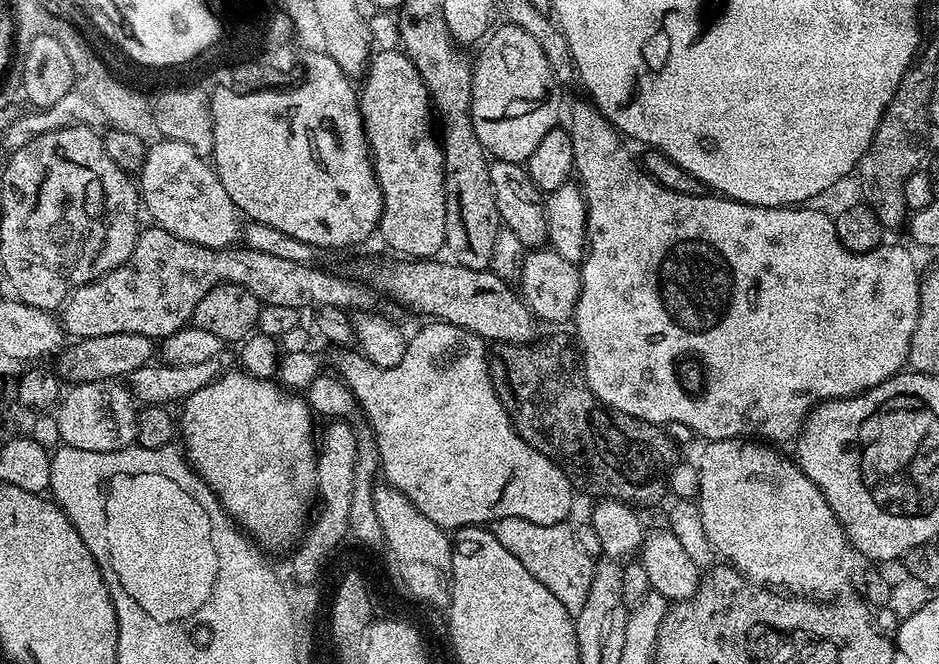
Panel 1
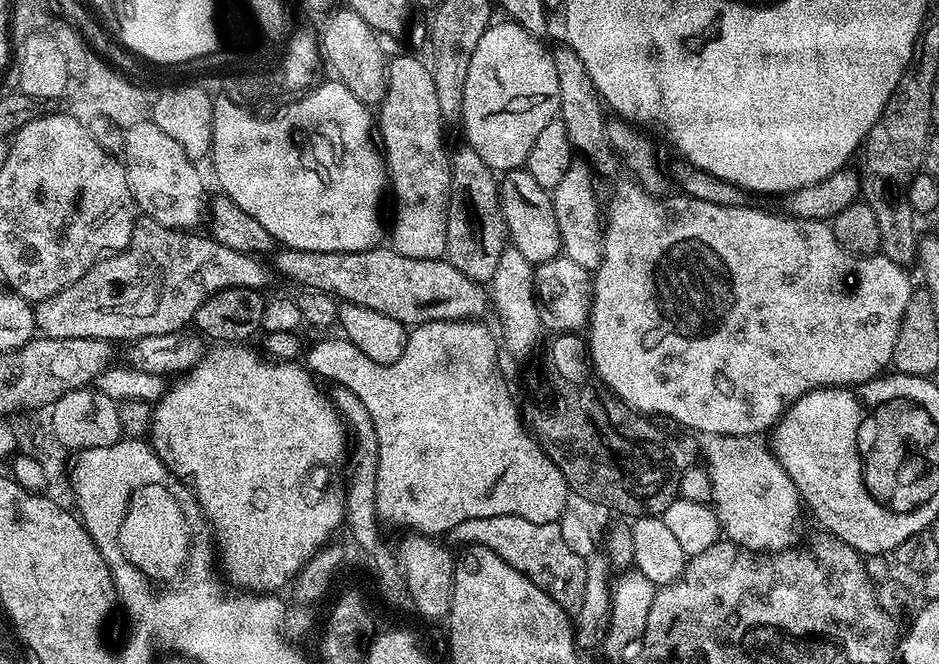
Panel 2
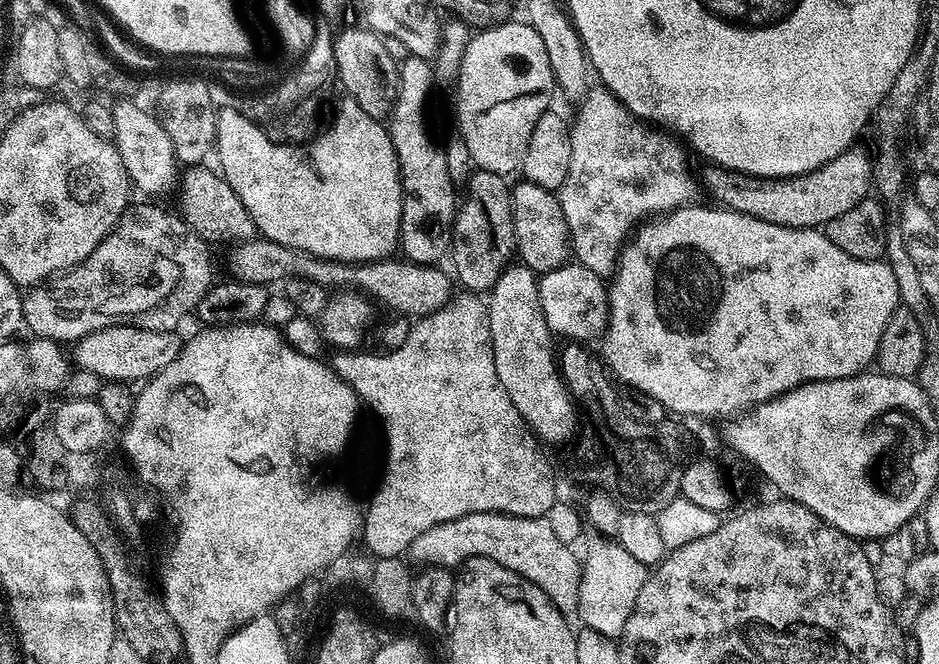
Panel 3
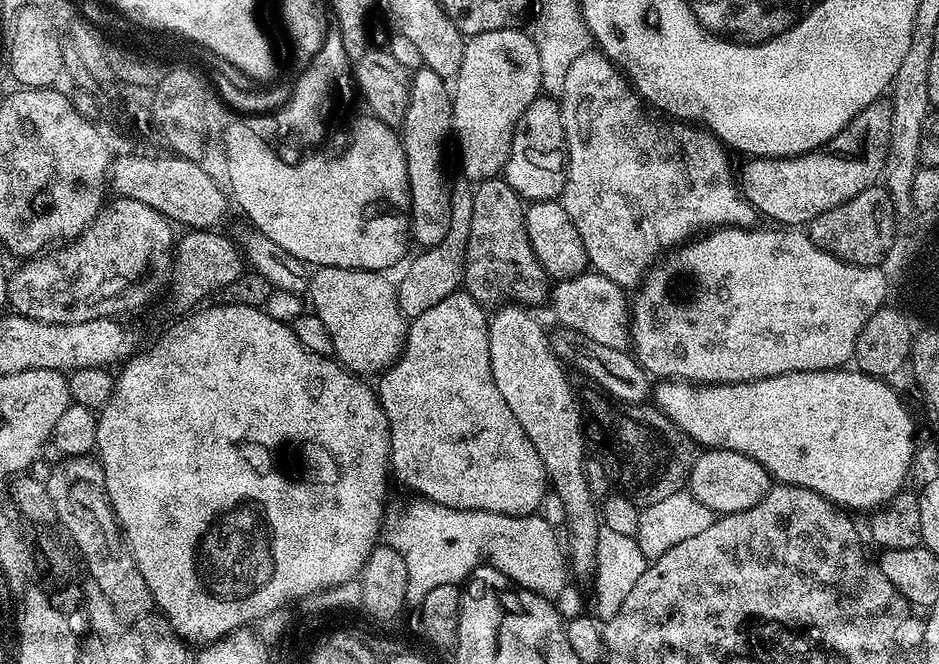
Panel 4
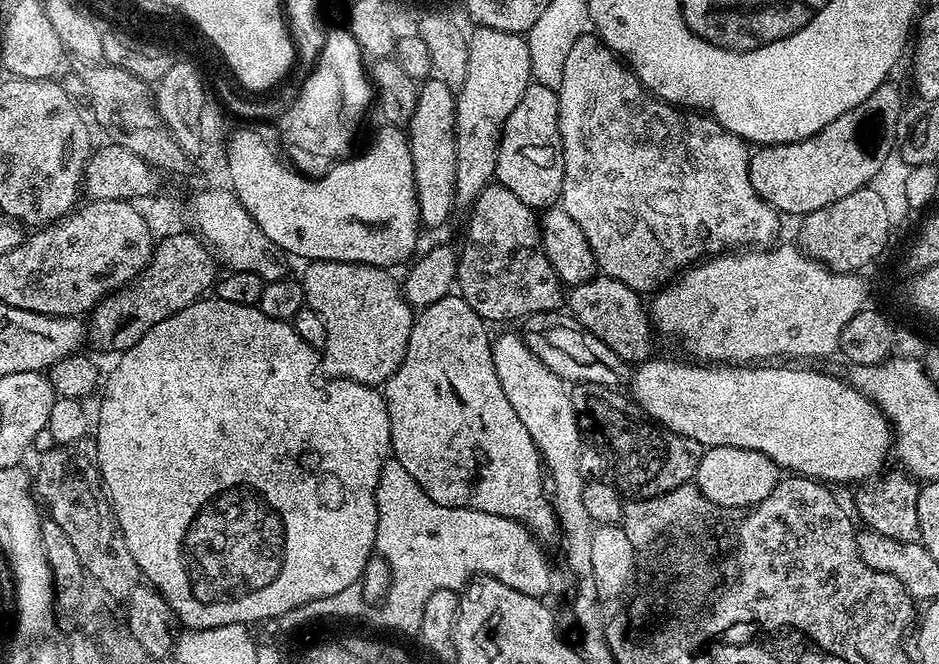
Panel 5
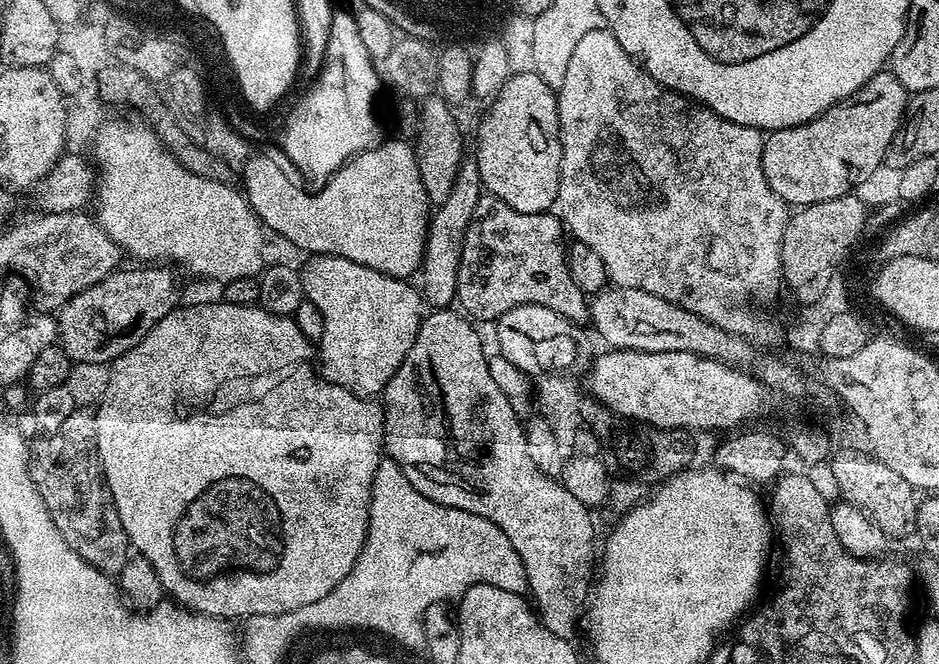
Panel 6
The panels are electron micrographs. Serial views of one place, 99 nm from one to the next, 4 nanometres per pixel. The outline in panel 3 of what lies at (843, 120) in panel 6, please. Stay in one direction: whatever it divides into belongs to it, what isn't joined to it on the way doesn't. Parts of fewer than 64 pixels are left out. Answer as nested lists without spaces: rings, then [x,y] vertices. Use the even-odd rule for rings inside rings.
[[[860,146],[847,148],[842,154],[820,168],[801,176],[751,176],[738,170],[708,166],[702,176],[702,184],[708,187],[717,205],[729,212],[741,212],[762,222],[774,222],[774,226],[787,228],[820,228],[830,218],[838,218],[858,206],[869,195],[868,187],[874,181],[874,160]]]

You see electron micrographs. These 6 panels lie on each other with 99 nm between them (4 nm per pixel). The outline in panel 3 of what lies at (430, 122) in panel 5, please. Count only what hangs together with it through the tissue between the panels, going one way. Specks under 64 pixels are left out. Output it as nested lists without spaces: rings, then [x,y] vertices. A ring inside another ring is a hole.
[[[410,55],[399,61],[400,89],[396,105],[386,127],[394,142],[400,167],[400,185],[404,191],[402,222],[400,223],[399,251],[411,263],[429,266],[449,255],[452,246],[452,230],[458,211],[458,189],[451,184],[446,170],[446,154],[443,147],[432,141],[424,111],[428,108],[428,95],[432,92],[434,68],[421,56]],[[408,255],[408,256],[407,256]]]

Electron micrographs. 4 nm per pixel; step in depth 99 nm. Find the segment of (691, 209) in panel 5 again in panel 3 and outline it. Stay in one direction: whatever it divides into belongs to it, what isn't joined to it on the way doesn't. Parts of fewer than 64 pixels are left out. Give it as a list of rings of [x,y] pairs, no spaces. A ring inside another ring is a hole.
[[[589,87],[584,92],[576,117],[571,117],[568,129],[570,170],[558,195],[562,214],[566,214],[566,226],[572,235],[572,256],[575,263],[592,270],[598,276],[608,278],[615,273],[620,253],[633,229],[649,218],[659,218],[673,212],[675,208],[687,205],[691,201],[688,199],[696,192],[696,184],[698,188],[698,180],[697,177],[696,180],[692,177],[692,172],[688,169],[689,153],[685,145],[675,135],[635,116],[607,88],[595,87]]]

